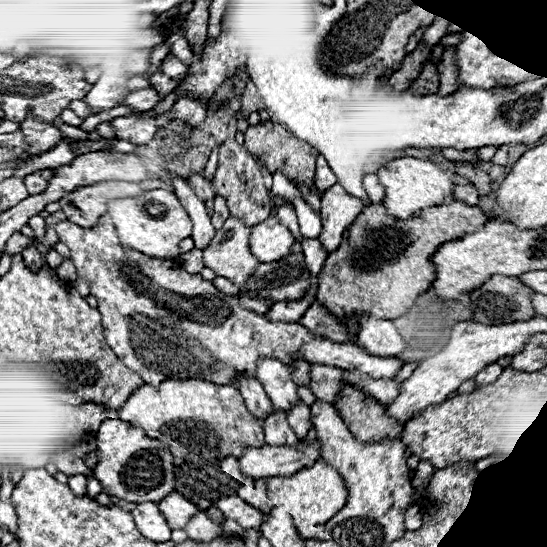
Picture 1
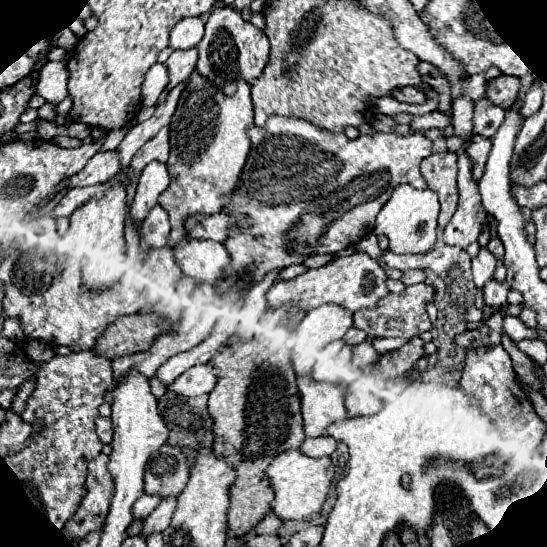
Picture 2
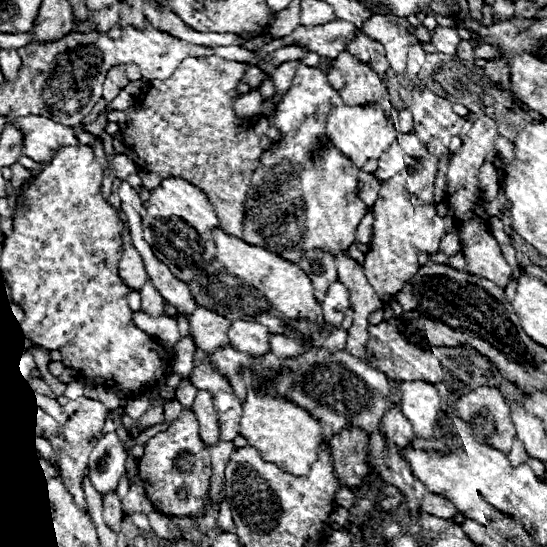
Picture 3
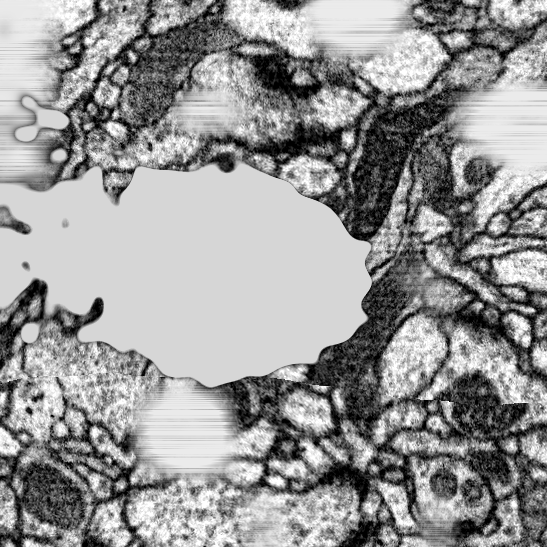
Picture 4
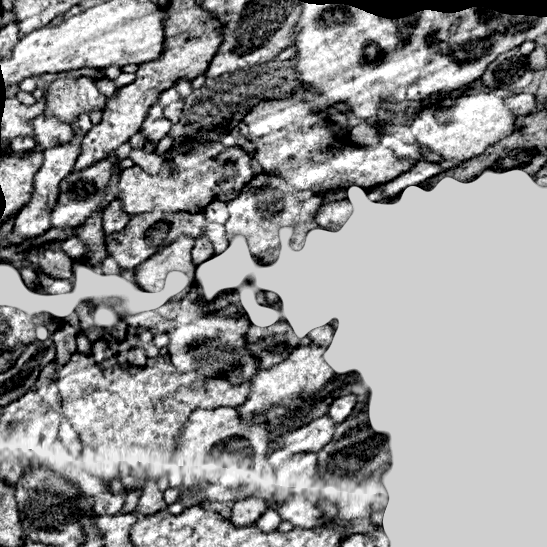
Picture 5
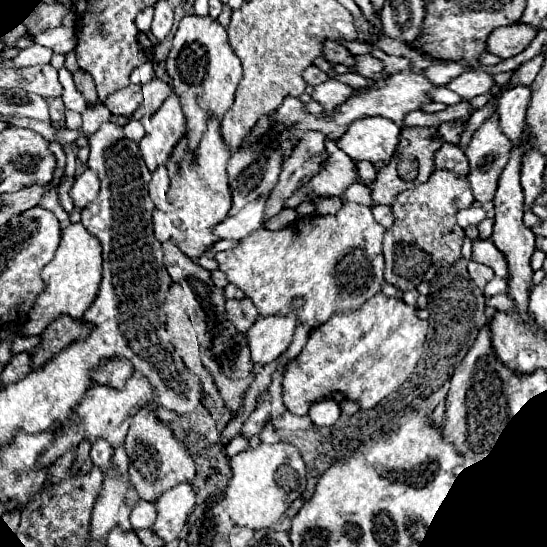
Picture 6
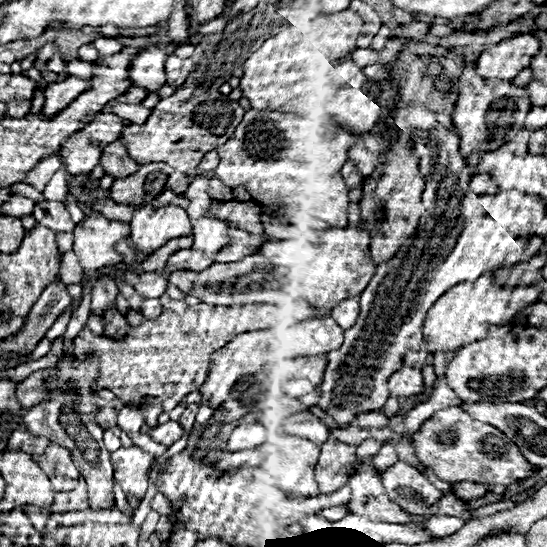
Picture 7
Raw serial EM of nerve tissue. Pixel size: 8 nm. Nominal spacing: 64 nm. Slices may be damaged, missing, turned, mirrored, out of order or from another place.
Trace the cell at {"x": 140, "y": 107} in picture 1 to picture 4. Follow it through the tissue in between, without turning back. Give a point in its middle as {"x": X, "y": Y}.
{"x": 121, "y": 76}

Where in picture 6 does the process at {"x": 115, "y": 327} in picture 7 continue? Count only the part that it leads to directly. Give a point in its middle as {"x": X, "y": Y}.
{"x": 336, "y": 54}

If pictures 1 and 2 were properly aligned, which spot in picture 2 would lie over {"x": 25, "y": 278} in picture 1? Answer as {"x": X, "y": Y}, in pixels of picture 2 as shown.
{"x": 399, "y": 78}

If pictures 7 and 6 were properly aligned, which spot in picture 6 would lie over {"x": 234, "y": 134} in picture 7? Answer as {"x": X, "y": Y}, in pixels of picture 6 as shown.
{"x": 383, "y": 256}

